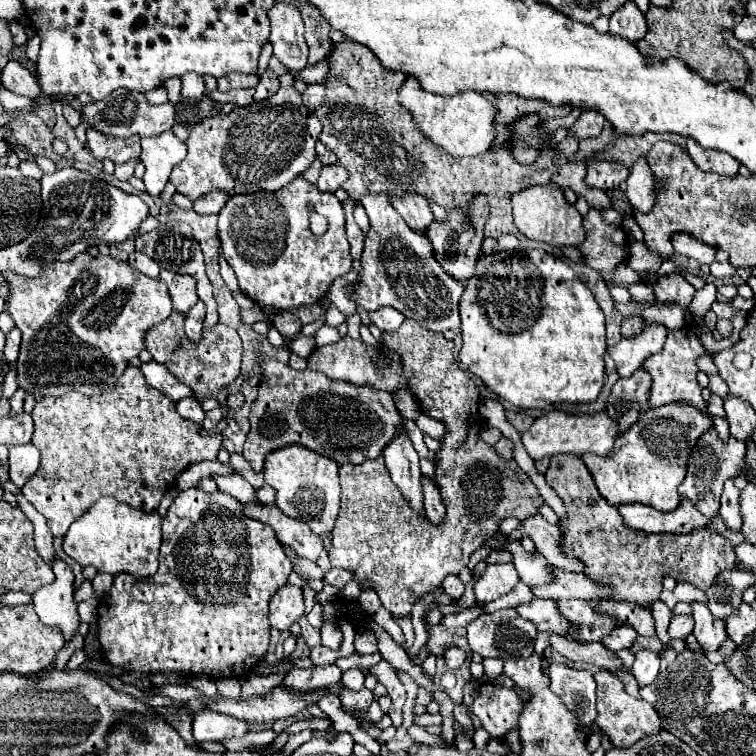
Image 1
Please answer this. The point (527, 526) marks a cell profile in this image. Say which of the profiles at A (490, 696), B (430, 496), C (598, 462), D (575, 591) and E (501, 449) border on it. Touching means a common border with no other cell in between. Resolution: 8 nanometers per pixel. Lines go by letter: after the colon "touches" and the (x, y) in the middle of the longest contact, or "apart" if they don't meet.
A: apart
B: apart
C: apart
D: touches (564, 569)
E: apart

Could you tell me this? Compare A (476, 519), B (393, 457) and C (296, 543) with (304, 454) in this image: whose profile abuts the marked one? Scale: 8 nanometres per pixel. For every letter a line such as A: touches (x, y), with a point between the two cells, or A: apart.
A: touches (340, 499)
B: apart
C: touches (297, 520)

